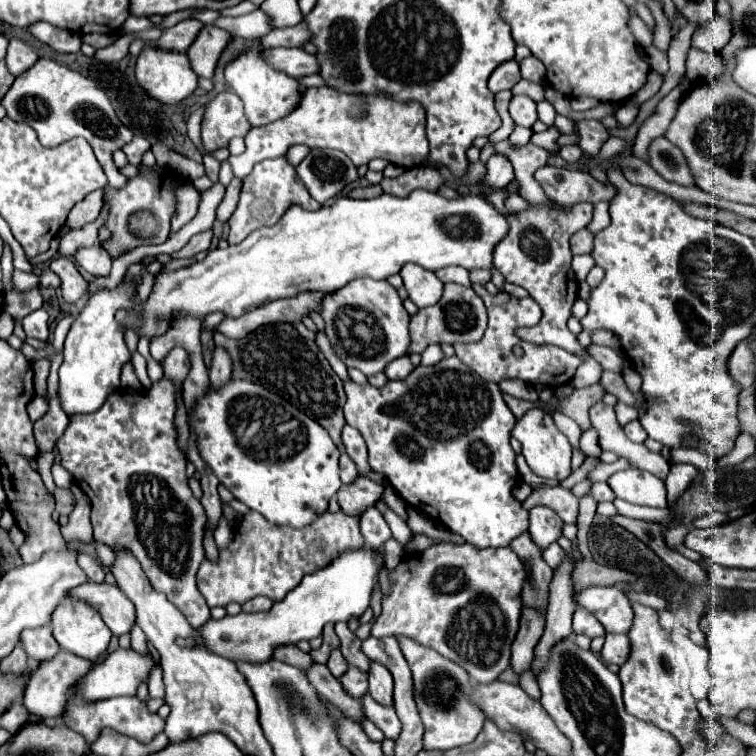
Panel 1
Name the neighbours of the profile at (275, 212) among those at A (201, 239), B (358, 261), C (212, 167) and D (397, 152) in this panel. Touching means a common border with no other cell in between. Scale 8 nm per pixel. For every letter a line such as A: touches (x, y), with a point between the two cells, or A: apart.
A: apart
B: touches (278, 220)
C: apart
D: touches (261, 161)

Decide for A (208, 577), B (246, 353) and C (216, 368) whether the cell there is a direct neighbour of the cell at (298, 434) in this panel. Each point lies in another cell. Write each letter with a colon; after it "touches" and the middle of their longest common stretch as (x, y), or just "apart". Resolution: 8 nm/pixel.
A: touches (283, 525)
B: touches (291, 404)
C: touches (220, 386)

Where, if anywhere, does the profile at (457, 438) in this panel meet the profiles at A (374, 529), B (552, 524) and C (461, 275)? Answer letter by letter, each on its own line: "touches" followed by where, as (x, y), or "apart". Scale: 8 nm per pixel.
A: apart
B: touches (527, 521)
C: apart

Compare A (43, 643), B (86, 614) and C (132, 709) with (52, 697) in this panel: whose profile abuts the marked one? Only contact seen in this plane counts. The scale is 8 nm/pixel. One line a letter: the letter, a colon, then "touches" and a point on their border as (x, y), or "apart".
A: touches (47, 659)
B: touches (77, 655)
C: touches (64, 709)

